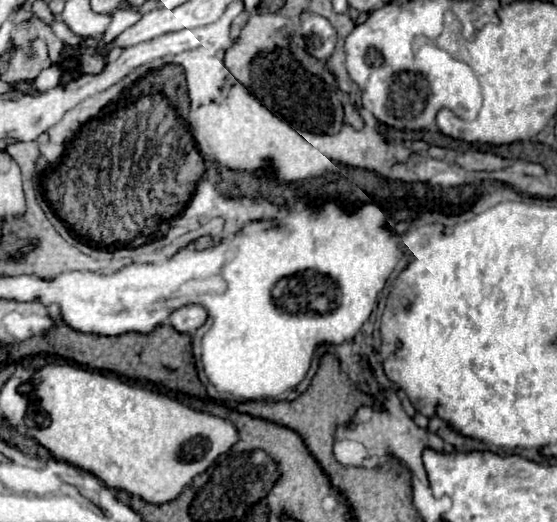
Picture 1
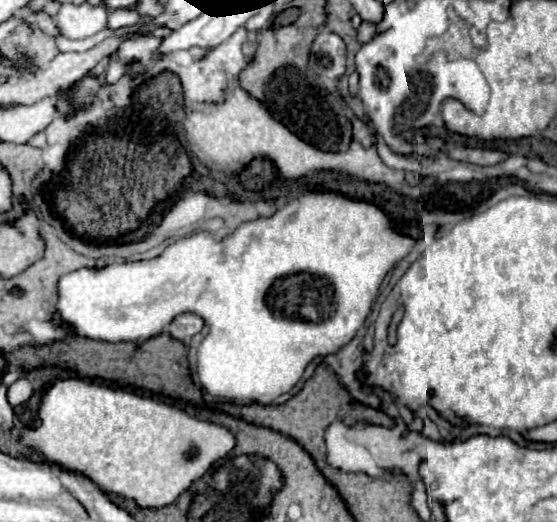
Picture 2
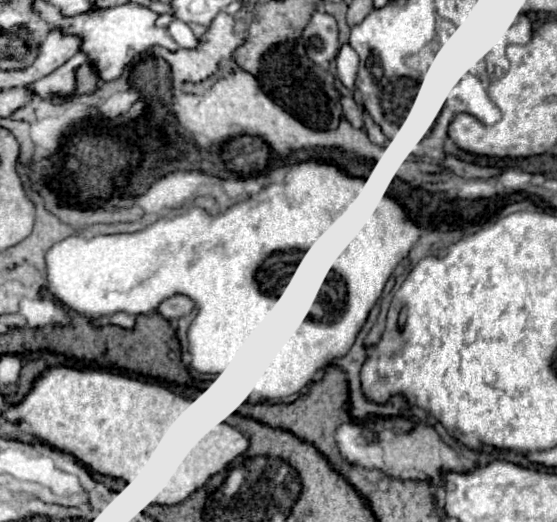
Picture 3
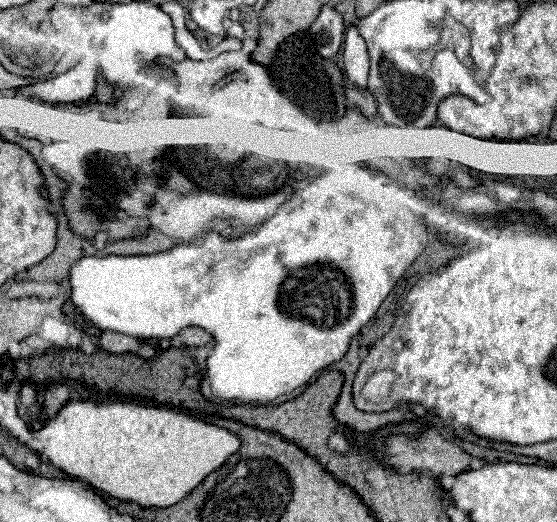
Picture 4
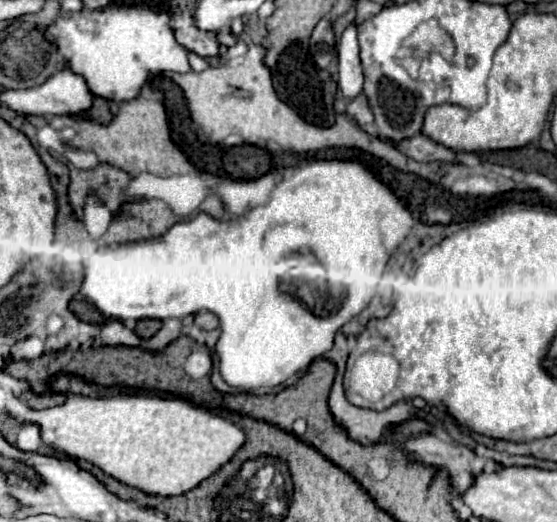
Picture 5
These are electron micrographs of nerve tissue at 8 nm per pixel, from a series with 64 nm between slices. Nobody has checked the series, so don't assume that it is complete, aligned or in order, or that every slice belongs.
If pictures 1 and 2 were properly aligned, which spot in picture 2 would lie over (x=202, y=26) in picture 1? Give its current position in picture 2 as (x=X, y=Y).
(x=211, y=46)

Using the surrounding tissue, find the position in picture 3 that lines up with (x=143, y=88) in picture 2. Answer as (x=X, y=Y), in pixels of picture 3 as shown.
(x=130, y=66)

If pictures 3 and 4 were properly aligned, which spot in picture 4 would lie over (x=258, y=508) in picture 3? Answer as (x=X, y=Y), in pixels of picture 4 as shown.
(x=247, y=504)

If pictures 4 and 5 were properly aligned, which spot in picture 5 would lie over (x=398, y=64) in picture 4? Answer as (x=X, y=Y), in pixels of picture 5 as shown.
(x=391, y=75)

